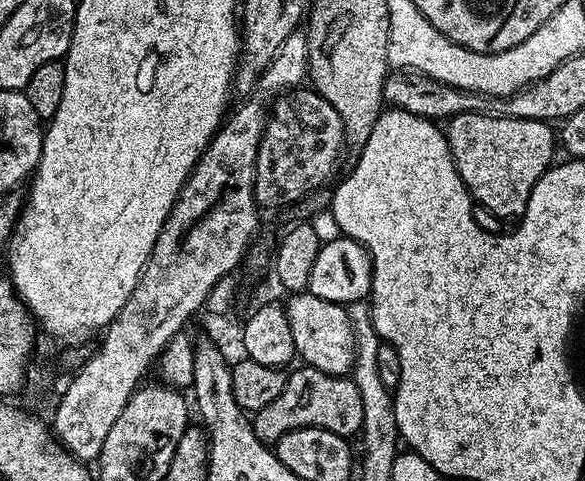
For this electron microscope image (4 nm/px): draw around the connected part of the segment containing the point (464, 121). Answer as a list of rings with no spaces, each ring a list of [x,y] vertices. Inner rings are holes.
[[[483,112],[457,114],[446,121],[445,135],[457,174],[471,194],[476,205],[488,208],[499,220],[518,221],[527,213],[527,203],[537,182],[552,167],[557,148],[557,136],[551,133],[552,125],[545,120],[522,120],[508,116],[486,116]]]

